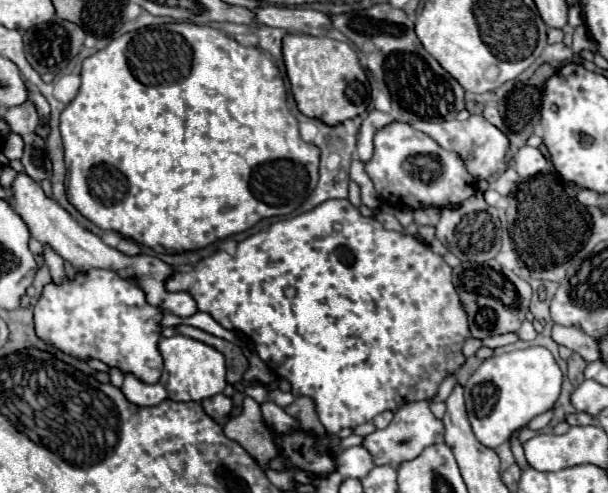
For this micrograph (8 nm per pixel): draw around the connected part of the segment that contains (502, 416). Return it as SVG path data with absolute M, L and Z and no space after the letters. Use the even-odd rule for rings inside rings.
M527 347L527 349L517 349L517 351L509 351L509 353L501 353L485 359L465 383L465 405L469 413L469 423L479 443L483 447L495 449L501 443L509 441L515 429L527 425L533 417L549 411L561 393L561 377L563 373L557 361L553 359L551 351L547 351L545 347Z

